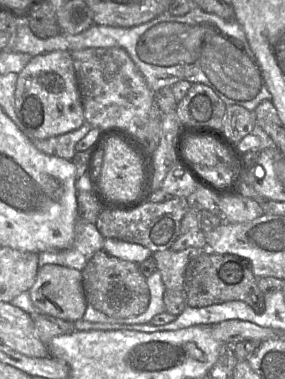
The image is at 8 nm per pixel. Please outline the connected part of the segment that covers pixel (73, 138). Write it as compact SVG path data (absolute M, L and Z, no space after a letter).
M85 121L85 123L79 129L62 135L44 140L36 138L29 139L37 149L47 155L72 160L76 153L76 144L83 139L92 128L93 126L89 122Z

